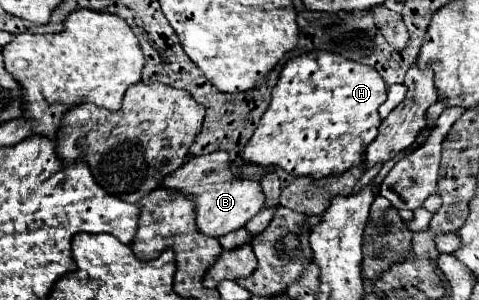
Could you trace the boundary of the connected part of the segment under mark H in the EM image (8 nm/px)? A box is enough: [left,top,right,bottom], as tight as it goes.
[243,50,387,180]

